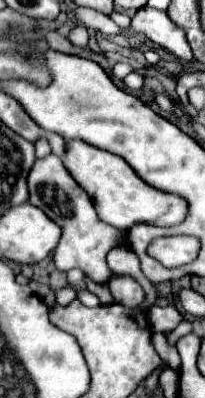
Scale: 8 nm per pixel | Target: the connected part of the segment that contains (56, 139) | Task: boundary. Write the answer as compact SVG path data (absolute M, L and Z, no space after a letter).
M51 133L51 135L49 135L49 143L51 143L51 147L53 147L53 153L55 153L57 157L63 157L63 155L65 155L67 141L65 141L61 135L57 135L57 133Z

